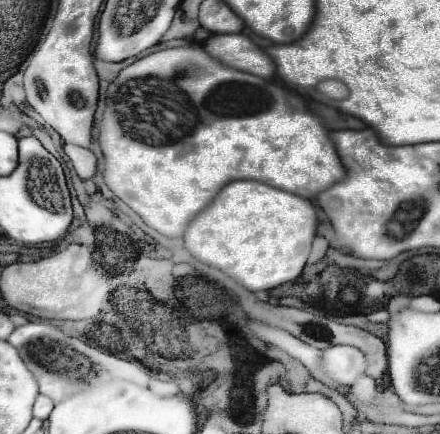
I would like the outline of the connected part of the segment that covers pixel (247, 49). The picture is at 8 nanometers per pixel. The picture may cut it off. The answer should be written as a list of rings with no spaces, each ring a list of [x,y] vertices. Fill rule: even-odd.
[[[213,34],[203,42],[203,48],[209,56],[235,70],[249,72],[259,78],[275,76],[273,60],[245,34]]]

